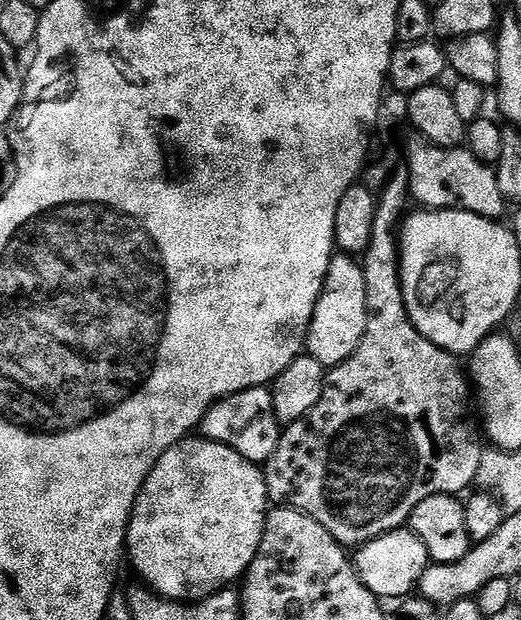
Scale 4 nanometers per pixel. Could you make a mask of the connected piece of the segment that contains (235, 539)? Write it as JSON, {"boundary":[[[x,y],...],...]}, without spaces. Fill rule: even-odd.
{"boundary":[[[186,438],[180,440],[175,446],[171,446],[155,462],[155,466],[147,474],[147,478],[141,487],[141,493],[137,495],[137,501],[133,507],[133,513],[129,519],[129,528],[125,531],[125,548],[127,549],[127,560],[133,563],[135,571],[141,575],[140,583],[152,592],[157,592],[161,596],[166,596],[169,600],[179,600],[182,602],[192,602],[194,600],[203,600],[207,596],[213,596],[216,592],[228,589],[236,585],[244,577],[246,570],[251,566],[255,554],[259,550],[259,542],[263,538],[265,529],[265,518],[269,515],[271,501],[267,494],[265,485],[264,471],[258,465],[247,462],[235,450],[223,446],[219,442],[211,442],[204,438]]]}

